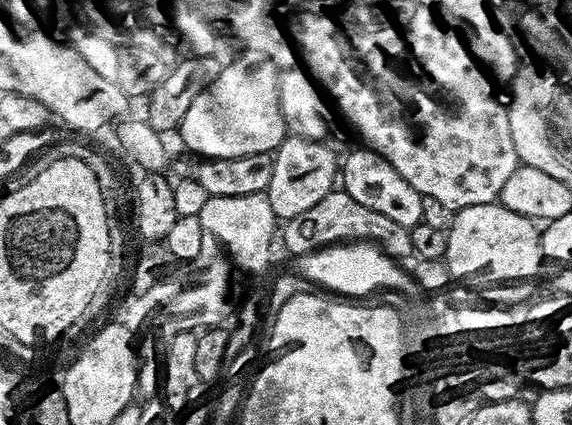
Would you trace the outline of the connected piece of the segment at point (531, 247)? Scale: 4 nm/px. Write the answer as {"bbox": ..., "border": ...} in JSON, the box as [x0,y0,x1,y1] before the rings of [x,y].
{"bbox":[442,201,544,306],"border":[[[499,201],[467,206],[455,211],[451,218],[452,227],[446,230],[448,243],[442,259],[449,275],[469,286],[474,293],[481,294],[485,303],[501,302],[504,306],[527,303],[544,262],[540,247],[541,227],[533,219],[510,212],[510,208]]]}

